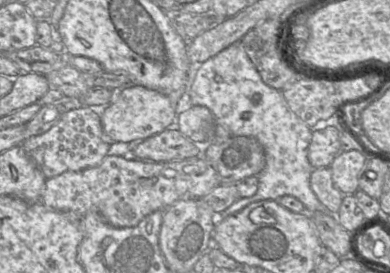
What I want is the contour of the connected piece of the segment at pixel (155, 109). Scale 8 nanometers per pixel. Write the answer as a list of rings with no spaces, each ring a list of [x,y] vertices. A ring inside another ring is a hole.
[[[138,85],[119,90],[115,99],[102,108],[100,112],[104,133],[112,143],[137,143],[175,126],[178,115],[178,105],[171,101],[168,96],[160,92]]]

